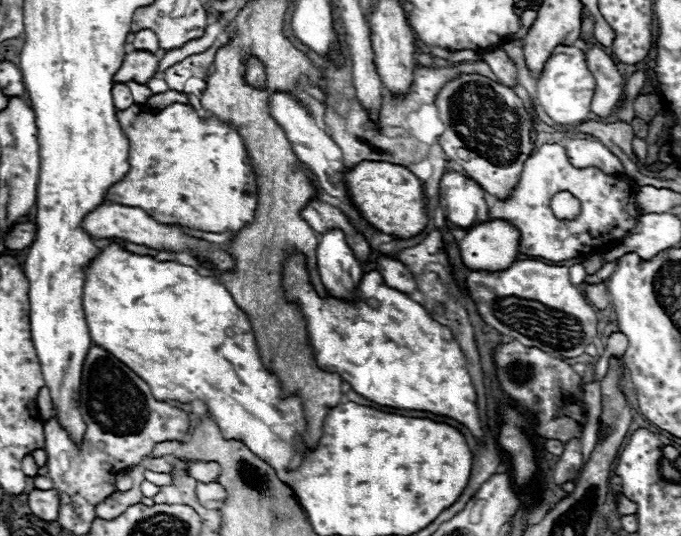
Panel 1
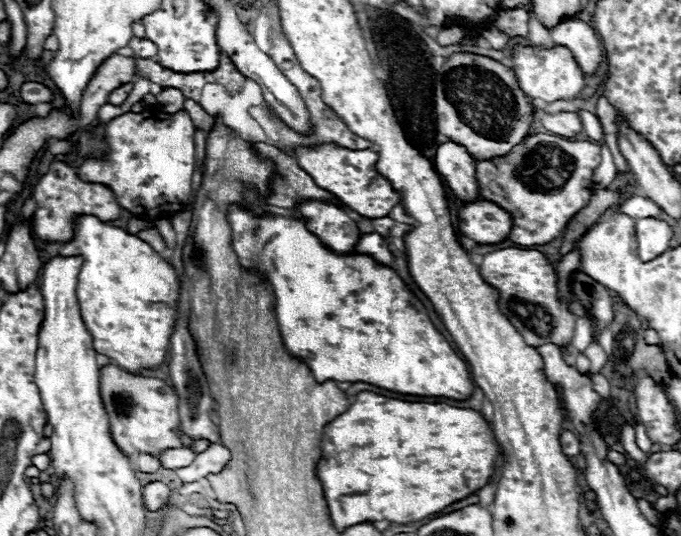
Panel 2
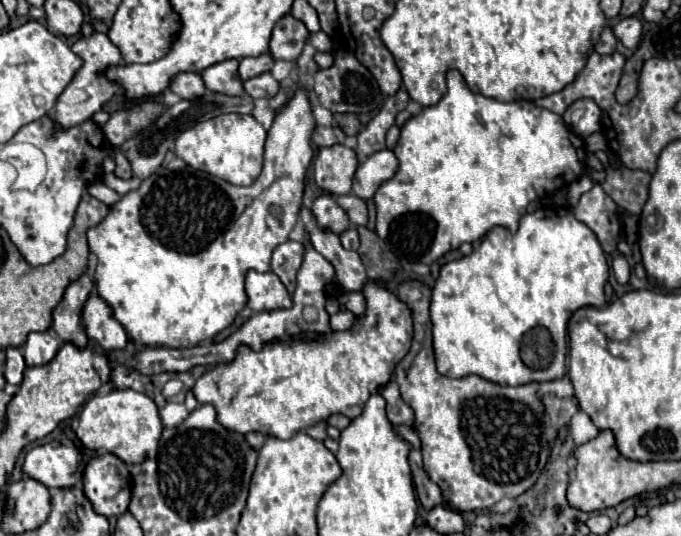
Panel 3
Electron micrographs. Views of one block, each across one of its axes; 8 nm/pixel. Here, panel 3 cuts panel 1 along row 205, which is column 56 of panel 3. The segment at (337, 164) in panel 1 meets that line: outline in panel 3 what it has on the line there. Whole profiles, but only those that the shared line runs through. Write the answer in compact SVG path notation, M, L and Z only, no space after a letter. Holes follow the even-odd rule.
M32 332L22 352L28 366L40 366L40 364L50 362L56 356L58 348L60 348L58 340L54 340L48 332Z

